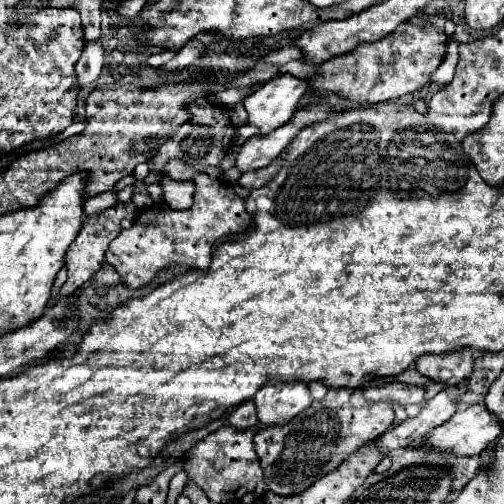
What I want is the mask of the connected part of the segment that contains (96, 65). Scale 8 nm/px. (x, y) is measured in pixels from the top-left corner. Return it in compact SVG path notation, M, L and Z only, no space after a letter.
M96 39L96 41L86 43L84 53L78 59L78 63L76 63L78 83L80 85L86 85L86 83L96 81L100 77L100 73L102 73L102 63L104 63L104 47L102 47L102 41Z

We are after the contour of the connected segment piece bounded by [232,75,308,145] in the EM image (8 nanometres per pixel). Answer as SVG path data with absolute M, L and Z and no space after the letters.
M280 75L280 77L274 77L268 83L262 83L256 93L252 93L250 97L244 99L244 107L246 107L248 117L238 127L238 131L234 133L234 139L232 139L234 145L242 145L244 141L248 141L250 137L256 137L256 135L268 135L274 129L288 123L292 119L294 111L296 111L294 107L298 105L298 101L306 93L308 93L308 87L304 87L304 81L302 79L292 79L292 75Z

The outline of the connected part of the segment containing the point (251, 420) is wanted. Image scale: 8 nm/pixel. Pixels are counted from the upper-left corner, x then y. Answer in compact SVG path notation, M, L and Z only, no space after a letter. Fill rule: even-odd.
M242 403L240 407L236 407L230 415L228 415L228 423L232 427L236 427L238 431L246 431L246 429L254 429L258 427L258 417L256 417L256 409L254 403Z

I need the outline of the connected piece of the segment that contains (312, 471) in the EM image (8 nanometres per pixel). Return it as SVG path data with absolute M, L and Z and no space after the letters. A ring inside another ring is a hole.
M342 389L328 391L326 399L310 405L284 427L264 427L254 435L254 449L258 453L264 483L276 495L298 495L316 483L320 477L334 471L352 451L364 447L382 435L394 423L394 409L388 403L368 403L362 391Z

